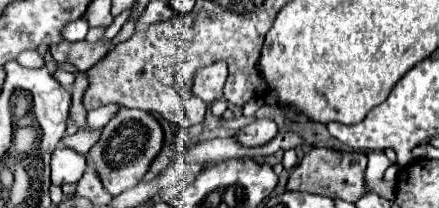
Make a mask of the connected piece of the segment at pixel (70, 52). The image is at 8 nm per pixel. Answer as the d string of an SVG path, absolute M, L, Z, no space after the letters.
M111 40L61 42L51 46L51 54L59 64L73 64L79 70L89 70L109 52L109 48L111 48Z

